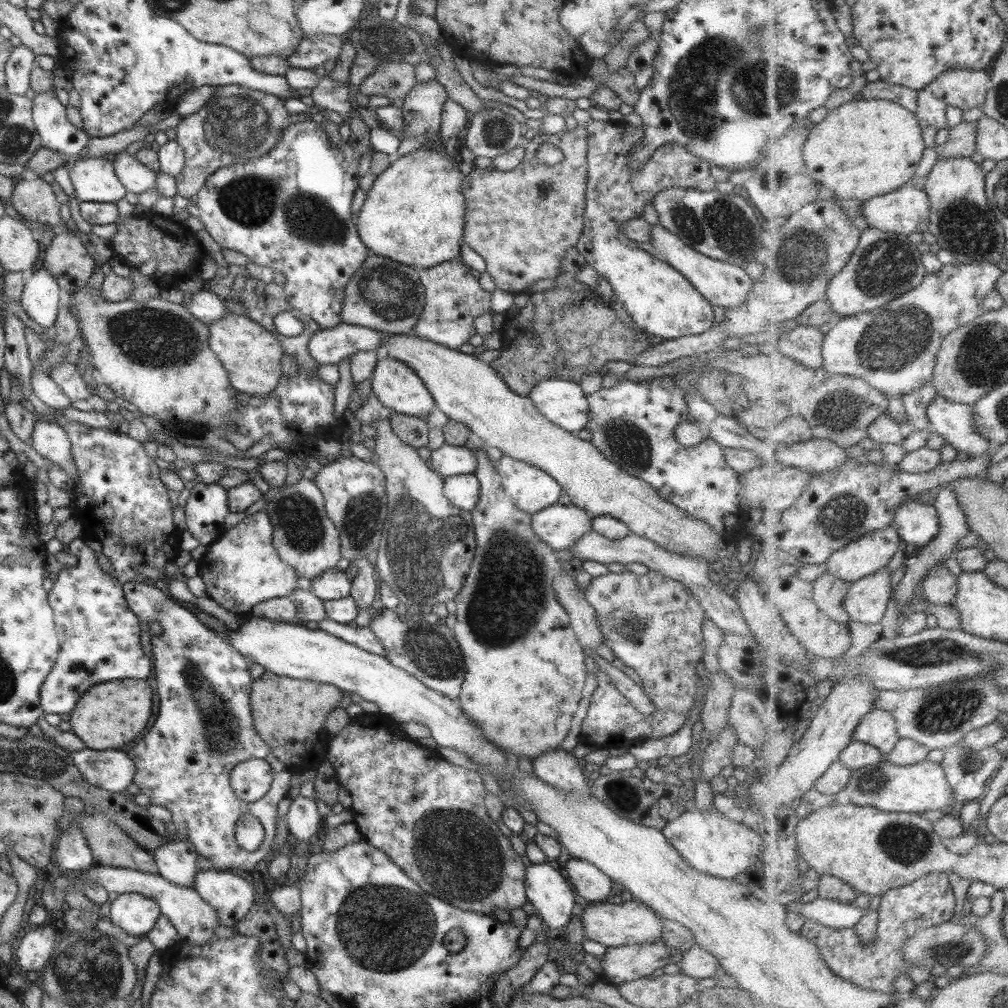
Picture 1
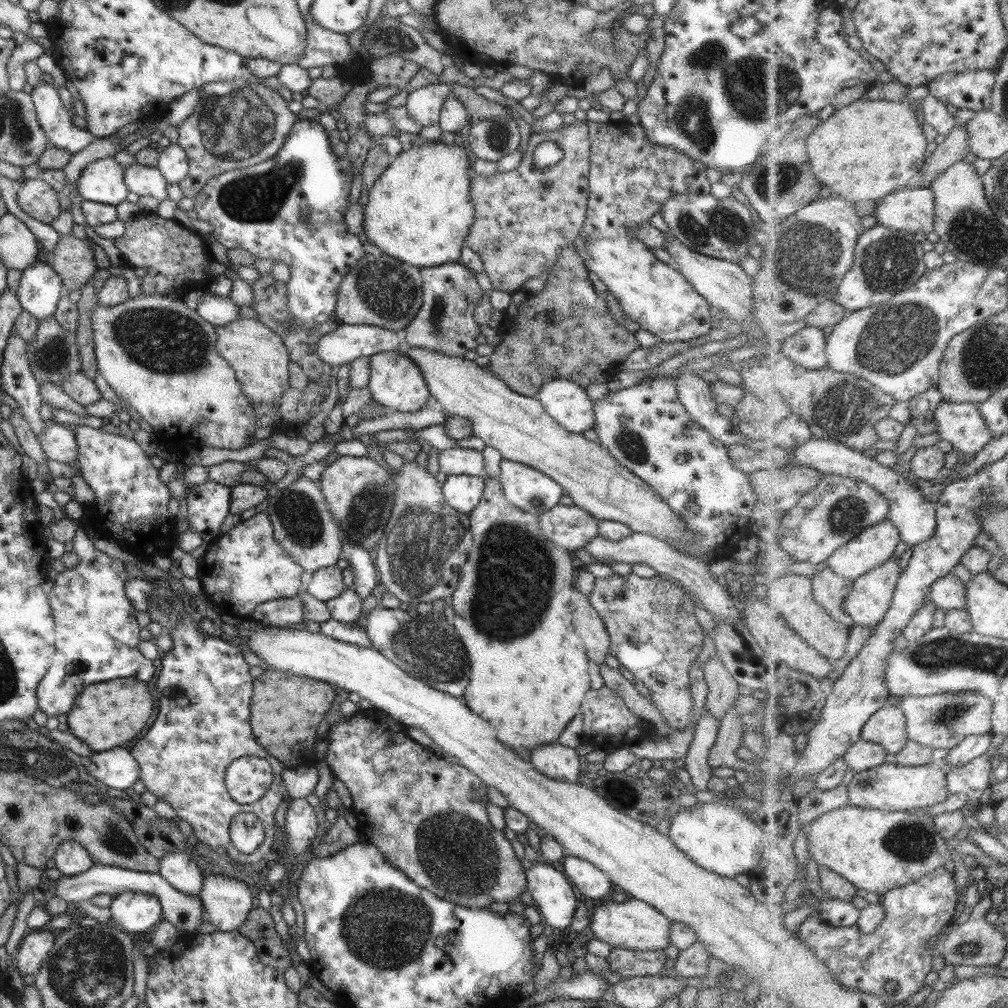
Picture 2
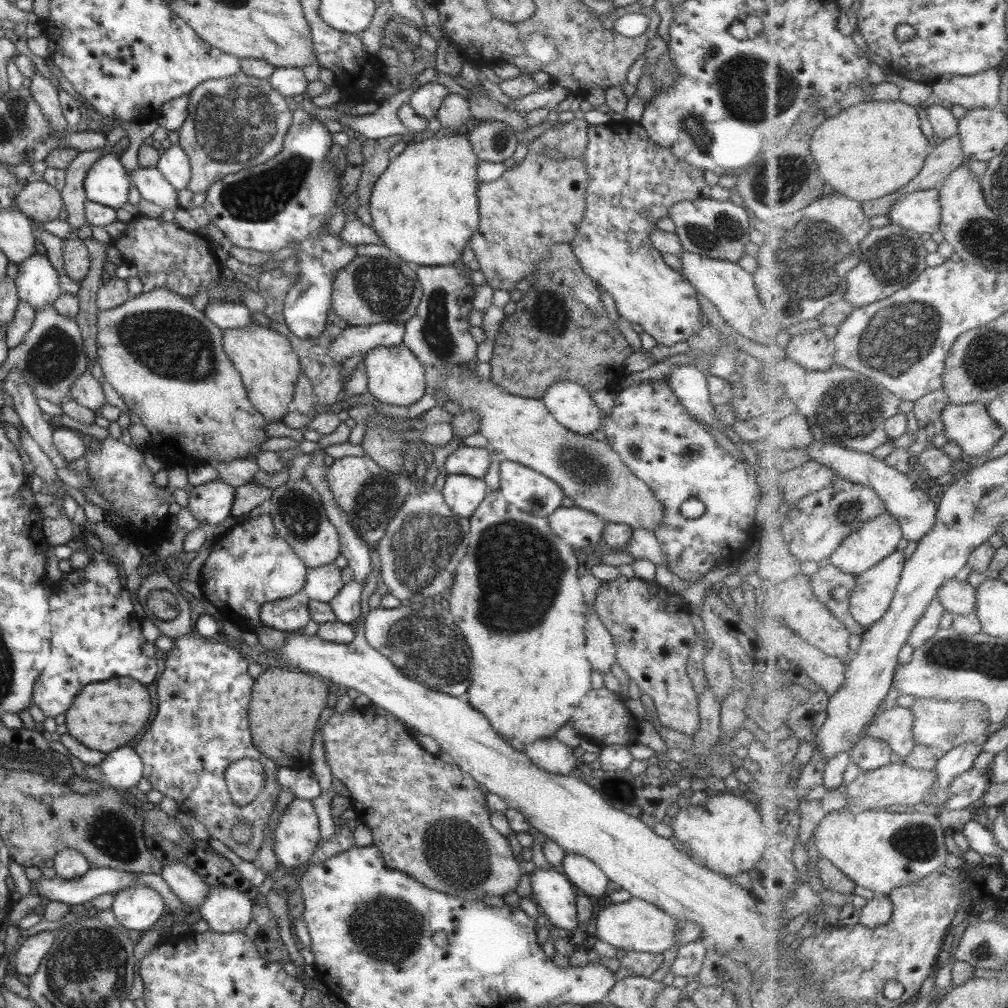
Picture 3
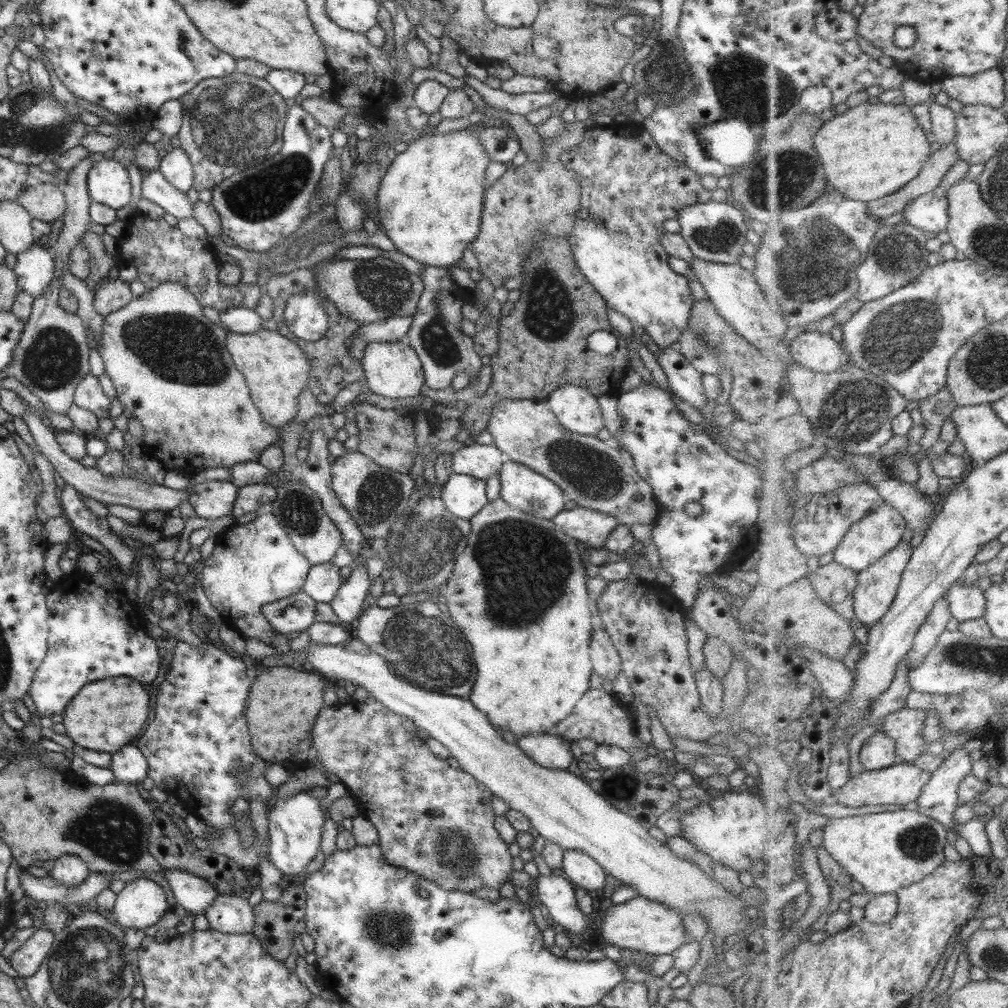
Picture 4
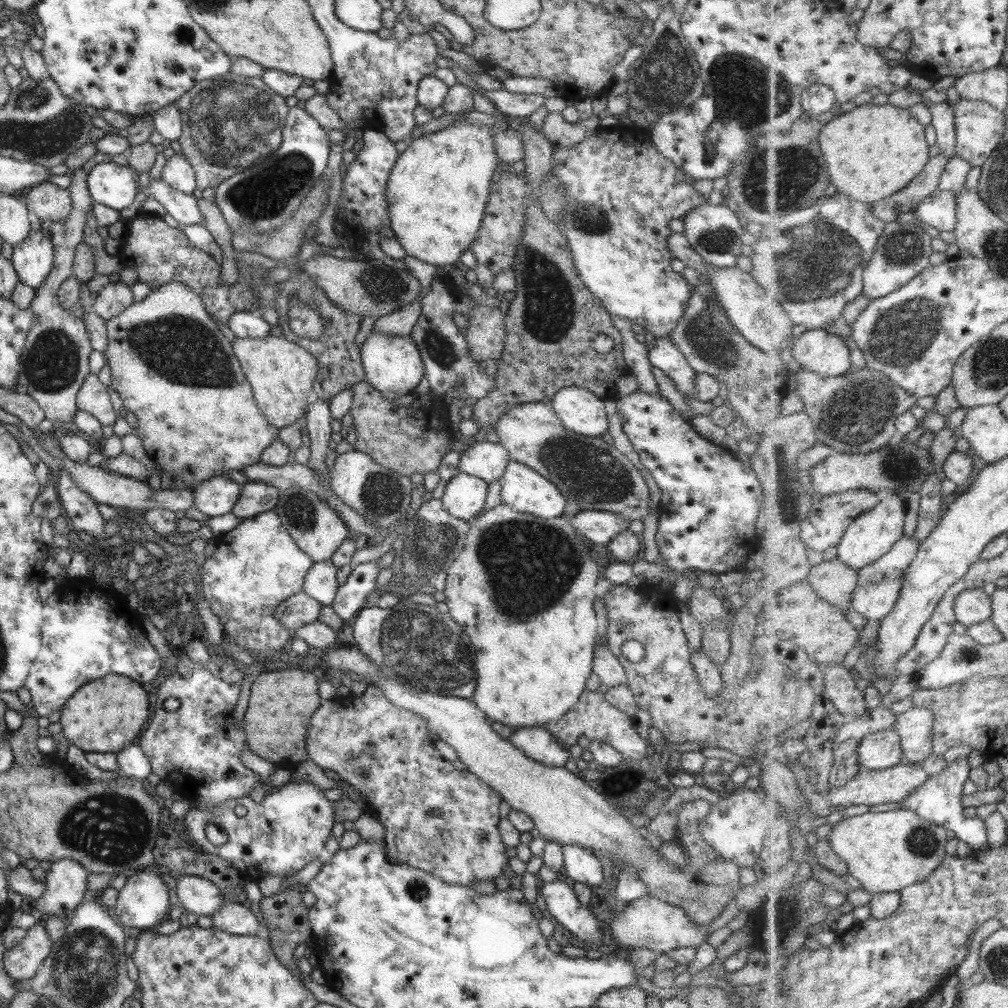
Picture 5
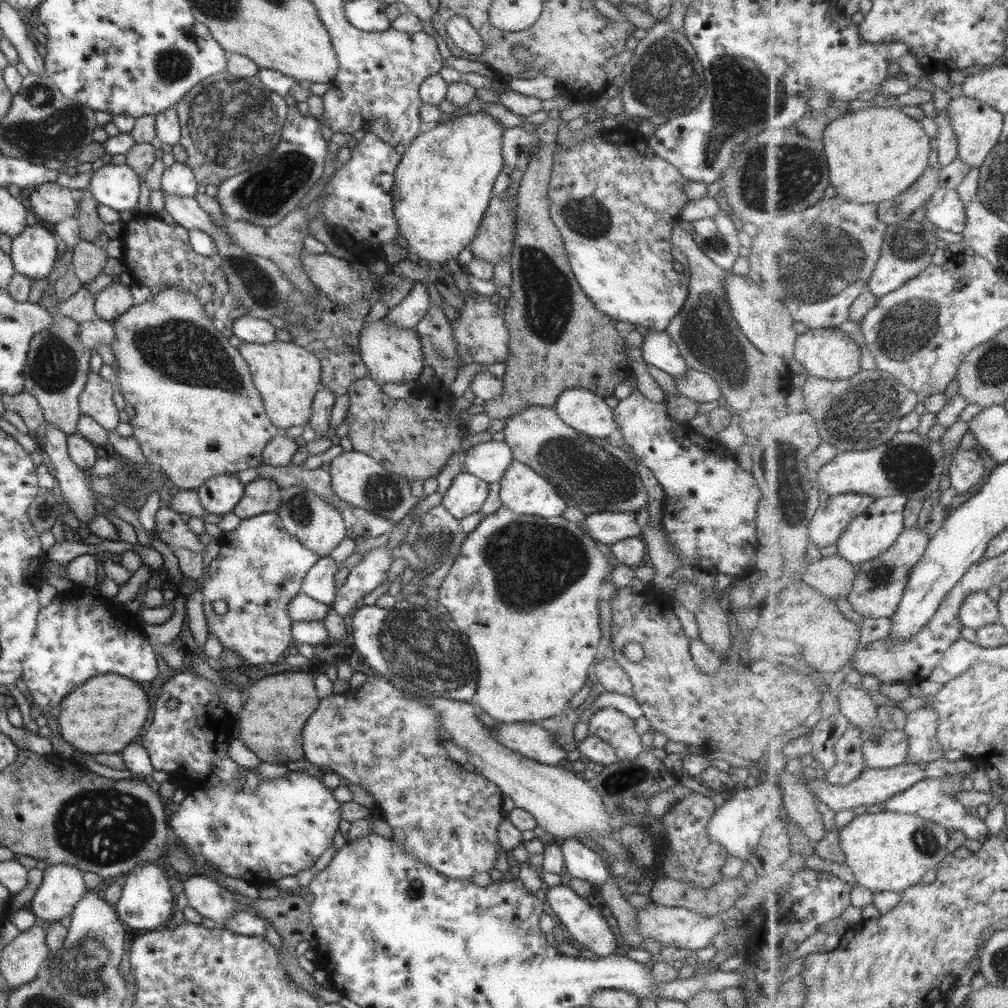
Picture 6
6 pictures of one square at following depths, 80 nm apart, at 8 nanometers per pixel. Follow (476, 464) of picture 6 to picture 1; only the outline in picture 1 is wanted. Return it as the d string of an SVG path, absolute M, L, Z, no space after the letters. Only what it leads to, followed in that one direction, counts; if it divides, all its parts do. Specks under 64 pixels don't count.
M445 443L430 452L427 464L442 479L460 474L473 474L476 470L476 458L471 450Z

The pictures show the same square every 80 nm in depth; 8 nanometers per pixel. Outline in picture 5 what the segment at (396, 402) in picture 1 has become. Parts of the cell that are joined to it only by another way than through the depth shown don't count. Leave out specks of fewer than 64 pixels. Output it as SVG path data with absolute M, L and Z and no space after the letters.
M371 331L361 345L360 358L365 381L387 399L414 394L413 389L424 372L419 353L409 335L389 336Z

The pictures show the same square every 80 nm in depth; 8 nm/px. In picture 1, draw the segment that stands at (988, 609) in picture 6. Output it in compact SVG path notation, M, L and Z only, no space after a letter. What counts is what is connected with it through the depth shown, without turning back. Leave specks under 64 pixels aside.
M946 566L933 568L933 572L929 572L921 588L922 597L937 606L953 606L959 594L957 578L947 570Z

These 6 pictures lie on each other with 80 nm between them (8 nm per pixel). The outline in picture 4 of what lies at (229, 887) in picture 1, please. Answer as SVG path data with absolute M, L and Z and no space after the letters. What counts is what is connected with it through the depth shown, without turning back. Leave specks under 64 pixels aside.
M219 893L201 913L208 919L209 929L226 935L249 933L254 919L247 899Z

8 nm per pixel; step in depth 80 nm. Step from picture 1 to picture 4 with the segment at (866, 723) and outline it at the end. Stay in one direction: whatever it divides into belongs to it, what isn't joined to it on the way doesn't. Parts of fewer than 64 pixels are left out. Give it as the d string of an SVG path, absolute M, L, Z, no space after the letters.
M905 708L884 717L881 731L896 740L897 754L905 762L914 761L923 751L928 750L928 745L923 736L926 713L925 710Z

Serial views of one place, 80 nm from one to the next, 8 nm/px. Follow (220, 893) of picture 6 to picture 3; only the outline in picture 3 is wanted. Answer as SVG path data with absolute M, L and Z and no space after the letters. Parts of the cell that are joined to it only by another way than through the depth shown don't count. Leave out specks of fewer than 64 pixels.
M184 862L166 864L160 870L160 875L171 892L189 908L197 909L210 889Z

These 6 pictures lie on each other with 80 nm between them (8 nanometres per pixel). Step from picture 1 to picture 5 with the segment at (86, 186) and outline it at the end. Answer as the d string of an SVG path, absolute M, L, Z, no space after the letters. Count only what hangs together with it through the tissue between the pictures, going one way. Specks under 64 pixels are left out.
M100 162L92 166L86 176L88 193L93 202L117 212L133 202L135 193L134 171L129 167Z

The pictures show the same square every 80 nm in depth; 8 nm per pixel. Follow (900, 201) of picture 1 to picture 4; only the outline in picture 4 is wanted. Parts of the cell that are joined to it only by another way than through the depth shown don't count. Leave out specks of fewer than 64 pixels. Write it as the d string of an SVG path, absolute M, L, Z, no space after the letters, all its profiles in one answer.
M940 187L912 200L903 215L909 225L937 234L949 228L949 207L946 188Z

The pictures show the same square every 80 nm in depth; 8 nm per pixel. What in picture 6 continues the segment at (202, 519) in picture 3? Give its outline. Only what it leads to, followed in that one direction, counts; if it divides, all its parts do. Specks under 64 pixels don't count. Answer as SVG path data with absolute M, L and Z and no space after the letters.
M215 475L209 477L195 491L199 504L209 514L227 514L243 494L244 484L234 475Z

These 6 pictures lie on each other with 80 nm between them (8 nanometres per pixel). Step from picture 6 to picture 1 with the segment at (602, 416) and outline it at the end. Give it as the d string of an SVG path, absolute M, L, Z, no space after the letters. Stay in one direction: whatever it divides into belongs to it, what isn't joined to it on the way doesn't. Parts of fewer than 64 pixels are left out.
M561 379L536 382L527 394L551 424L576 434L587 424L587 403L578 383Z

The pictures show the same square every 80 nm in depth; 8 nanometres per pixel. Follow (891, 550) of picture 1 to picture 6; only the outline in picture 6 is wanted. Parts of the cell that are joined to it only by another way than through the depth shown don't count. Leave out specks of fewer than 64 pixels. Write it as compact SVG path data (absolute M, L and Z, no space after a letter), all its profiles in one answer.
M886 496L876 499L876 502L863 512L853 518L845 529L843 535L837 542L838 555L849 560L853 565L863 565L869 560L877 559L877 557L888 552L888 550L896 543L896 540L900 538L903 527L903 510L905 510L905 504L907 504L908 496Z

